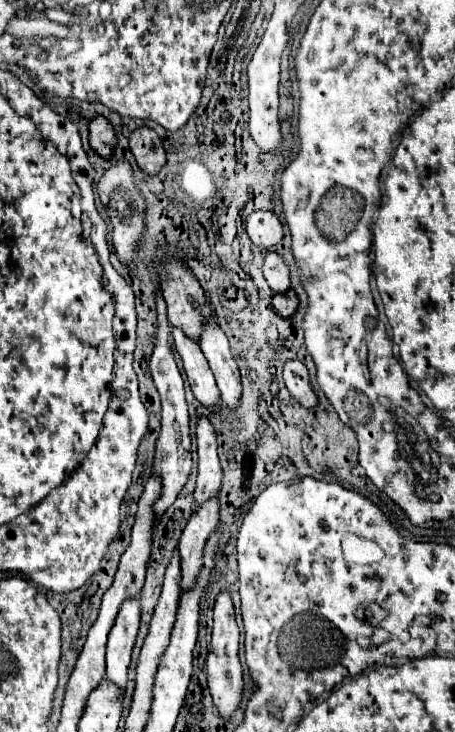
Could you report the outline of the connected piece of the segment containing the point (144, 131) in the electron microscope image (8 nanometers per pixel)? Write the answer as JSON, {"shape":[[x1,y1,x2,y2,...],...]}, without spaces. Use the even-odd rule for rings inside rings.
{"shape":[[147,126,137,128,131,134,129,146,131,146,131,152,143,172,155,174,167,164,167,156,165,156,165,150,163,150,159,136,155,134,155,130,151,130]]}

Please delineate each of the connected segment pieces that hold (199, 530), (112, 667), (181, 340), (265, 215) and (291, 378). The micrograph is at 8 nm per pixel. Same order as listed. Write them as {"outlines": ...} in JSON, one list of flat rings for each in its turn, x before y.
{"outlines":[[[213,498,197,514,191,516,179,540,179,556,181,556,181,594,195,586,195,580,203,568,203,548,217,528,219,500]],[[139,596,121,604,115,624,109,632,109,642,107,642,107,672,105,672,105,676,119,690,125,690,127,668,131,662,131,650,133,650,135,636,139,630,141,610,139,610,137,598]],[[171,328,173,340,175,340,175,350,179,352,181,360,183,360,183,368,187,372,187,380,189,386,195,394,195,398,201,402,201,406,209,408,211,412,219,412,219,402,221,402,221,394,217,388,217,382,213,378,211,368,207,366,207,360,199,348,197,342,193,342,191,338,187,338,181,330]],[[253,212,247,218,247,232,259,248,271,248,283,240,283,224,273,212]],[[289,360,283,368,283,380,287,384,287,390,291,396,305,408,315,408,317,406,317,394,313,392,309,384,309,372,303,362,299,360]]]}

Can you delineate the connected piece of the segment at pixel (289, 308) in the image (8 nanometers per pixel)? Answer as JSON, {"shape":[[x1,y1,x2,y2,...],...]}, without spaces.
{"shape":[[287,290,283,294,275,294,273,296,273,308,277,310,277,314,281,314,283,318,289,318,297,312,299,306,299,298,293,290]]}

